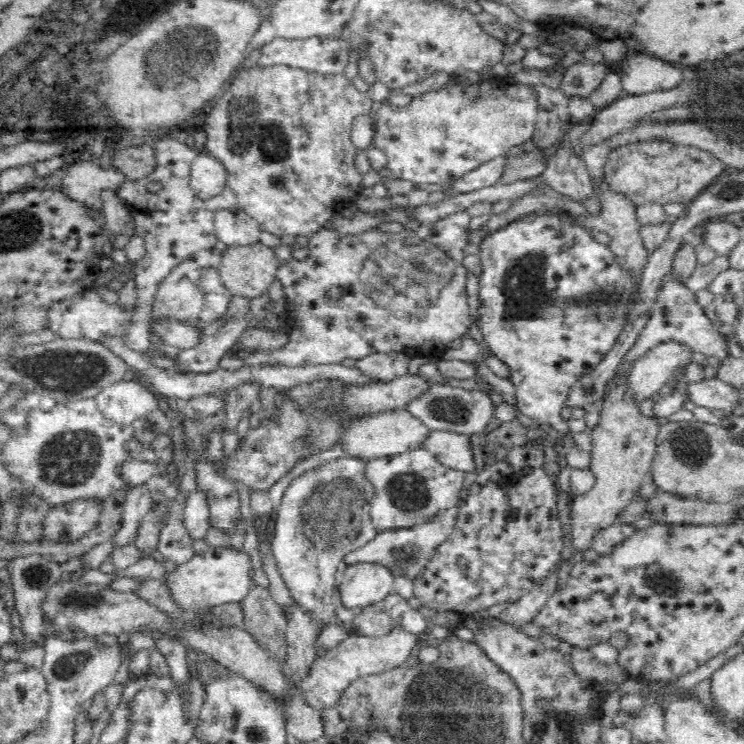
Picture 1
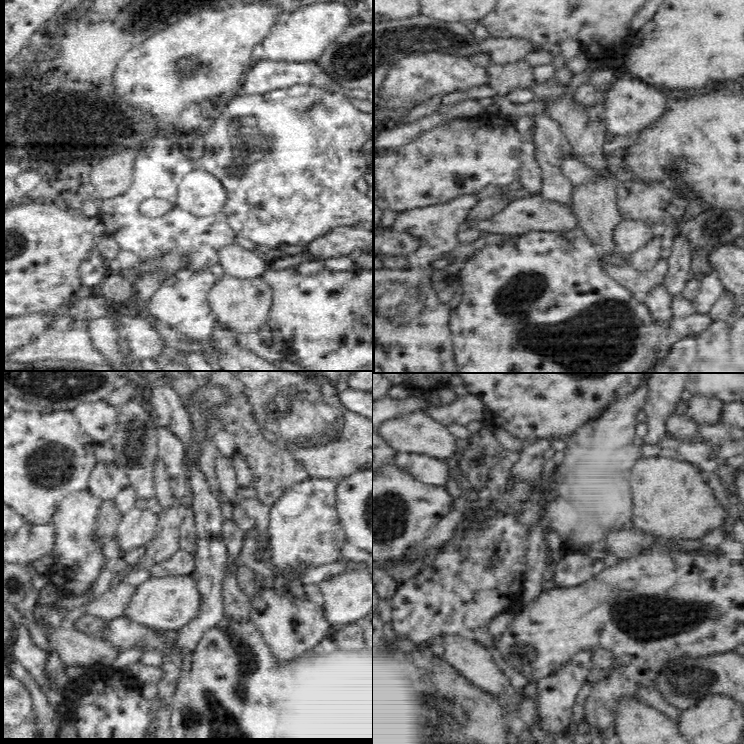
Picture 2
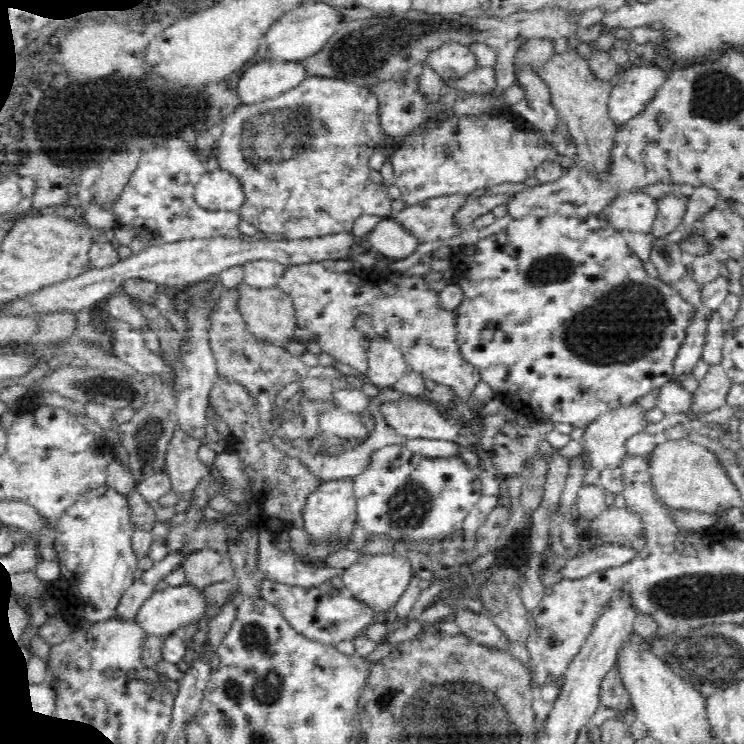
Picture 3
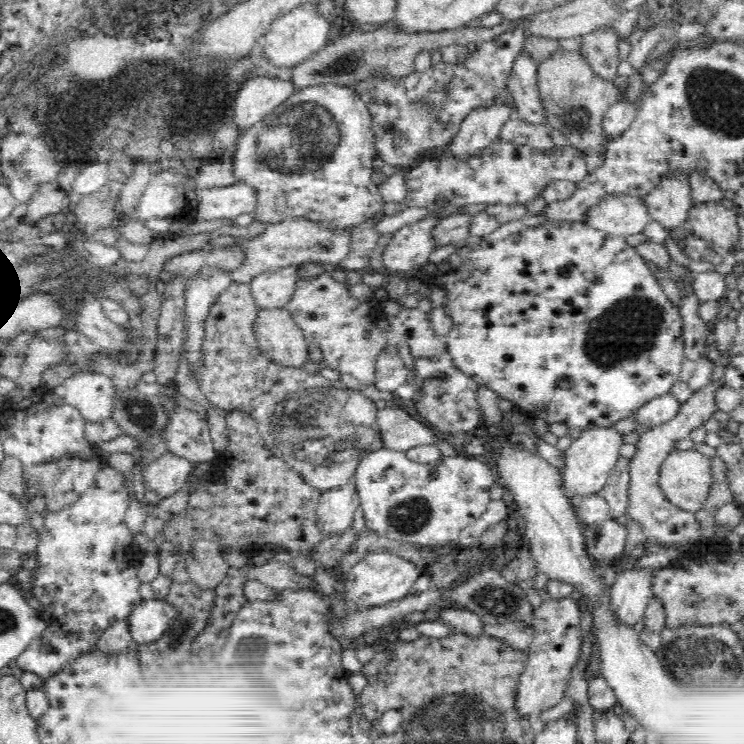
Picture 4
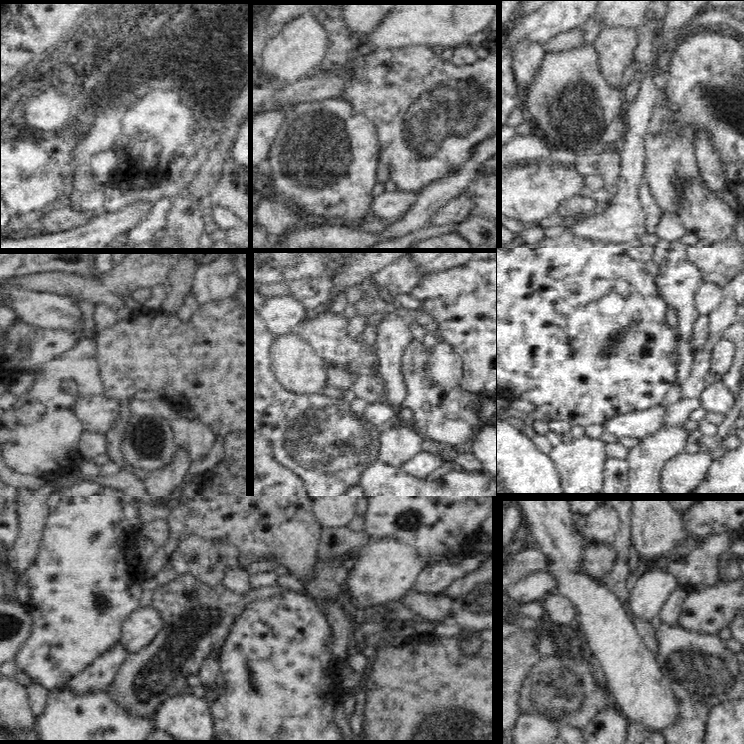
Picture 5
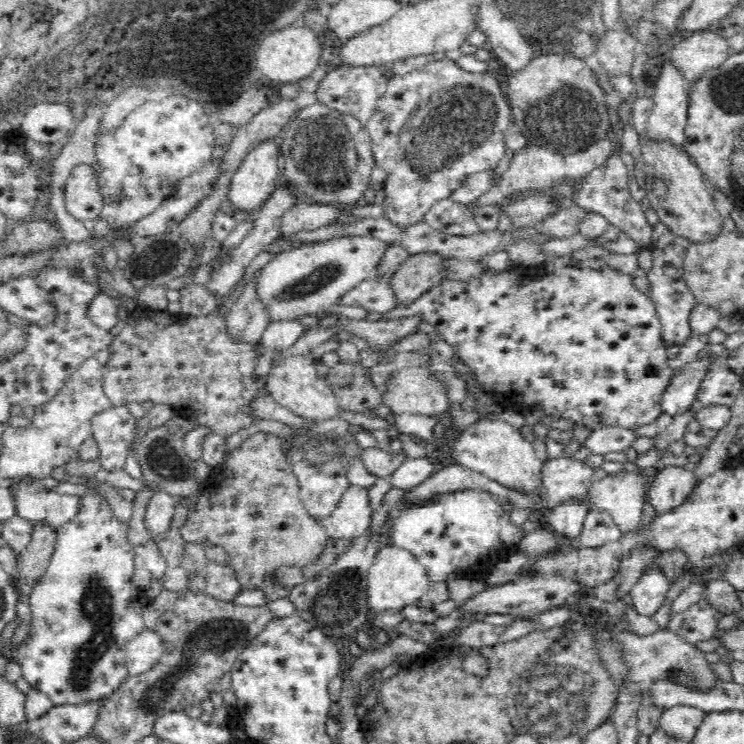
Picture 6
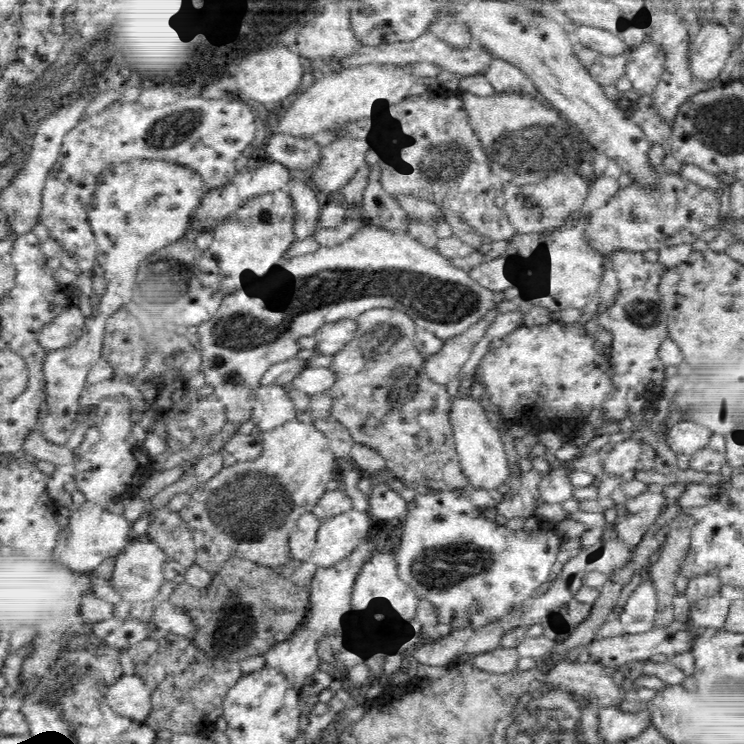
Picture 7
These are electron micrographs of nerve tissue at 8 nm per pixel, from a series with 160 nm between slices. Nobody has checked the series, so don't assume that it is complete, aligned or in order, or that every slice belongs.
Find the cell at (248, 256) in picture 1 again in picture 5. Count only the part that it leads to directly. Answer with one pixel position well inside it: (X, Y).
(297, 369)

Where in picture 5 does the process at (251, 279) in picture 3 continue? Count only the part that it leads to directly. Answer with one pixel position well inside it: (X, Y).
(281, 316)

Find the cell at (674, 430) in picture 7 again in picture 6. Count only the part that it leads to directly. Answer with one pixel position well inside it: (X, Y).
(720, 388)

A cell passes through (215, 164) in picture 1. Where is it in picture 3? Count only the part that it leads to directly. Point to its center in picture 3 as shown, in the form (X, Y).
(222, 193)

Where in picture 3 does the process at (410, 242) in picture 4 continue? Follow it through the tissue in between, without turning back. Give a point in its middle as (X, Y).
(431, 222)

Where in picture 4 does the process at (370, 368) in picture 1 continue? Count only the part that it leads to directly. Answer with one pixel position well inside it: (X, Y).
(390, 371)

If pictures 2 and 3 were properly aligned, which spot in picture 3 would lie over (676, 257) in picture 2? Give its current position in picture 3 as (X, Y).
(689, 231)

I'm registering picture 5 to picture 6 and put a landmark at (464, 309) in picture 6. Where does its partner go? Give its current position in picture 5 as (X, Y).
(467, 309)

